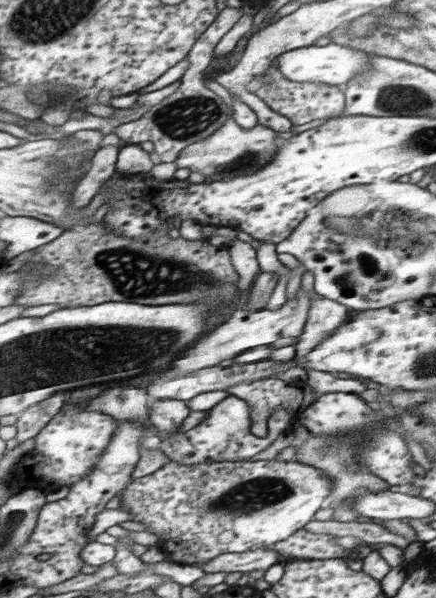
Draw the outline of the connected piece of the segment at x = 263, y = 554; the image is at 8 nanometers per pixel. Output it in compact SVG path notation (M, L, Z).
M259 548L243 553L223 553L215 557L214 560L205 561L199 565L205 573L231 573L231 571L240 571L242 574L258 569L266 570L274 563L279 561L279 554L273 548Z

